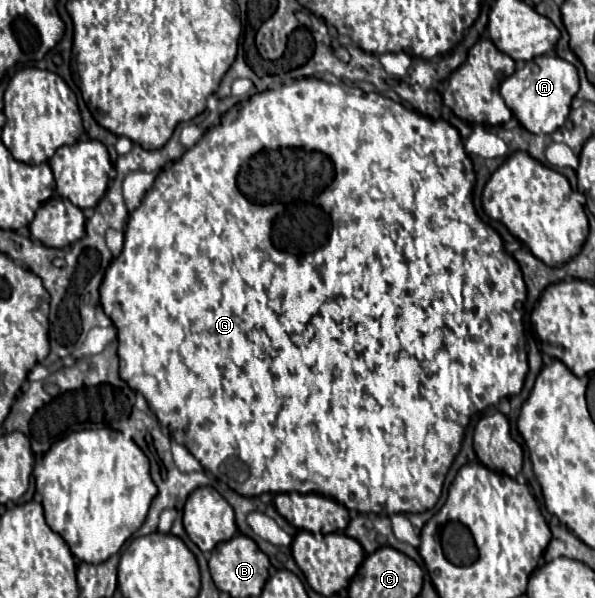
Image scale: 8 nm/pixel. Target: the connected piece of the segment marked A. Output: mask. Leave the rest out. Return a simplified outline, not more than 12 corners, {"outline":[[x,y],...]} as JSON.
{"outline":[[553,53],[523,63],[499,93],[531,133],[557,131],[579,91]]}

